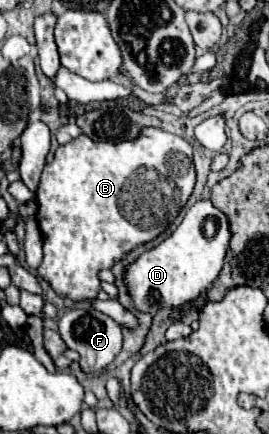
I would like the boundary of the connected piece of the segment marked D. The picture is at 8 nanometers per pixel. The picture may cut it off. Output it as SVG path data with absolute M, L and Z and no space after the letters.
M208 199L192 205L178 229L166 241L142 253L142 257L128 267L126 285L134 297L136 309L156 313L164 307L178 307L200 297L200 293L210 289L220 275L230 239L230 223L220 209Z

